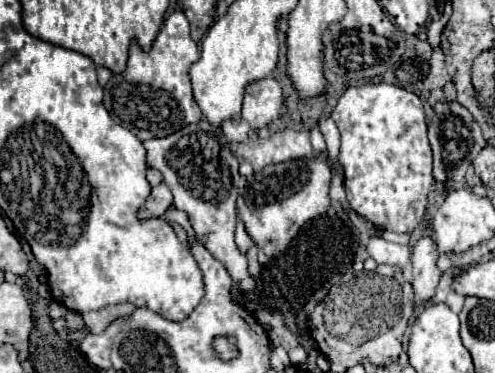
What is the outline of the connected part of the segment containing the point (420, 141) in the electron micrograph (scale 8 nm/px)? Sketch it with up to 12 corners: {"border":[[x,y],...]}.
{"border":[[349,87],[333,109],[351,209],[413,233],[435,183],[421,99]]}

